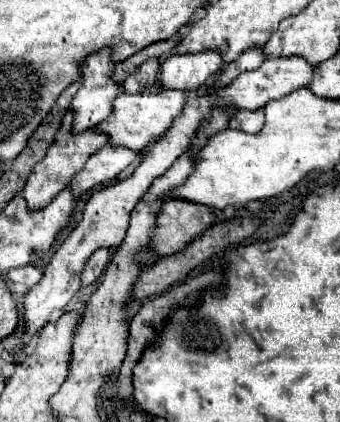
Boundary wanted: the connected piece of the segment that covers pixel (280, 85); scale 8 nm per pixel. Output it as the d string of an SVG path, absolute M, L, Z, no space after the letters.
M275 57L275 59L267 59L257 71L249 71L249 73L243 73L241 77L235 79L233 85L229 85L225 91L221 91L221 97L231 103L233 107L237 105L237 109L257 109L257 107L263 107L267 101L273 101L273 99L281 99L285 95L289 95L291 91L295 89L301 89L301 87L307 87L309 81L313 81L313 73L315 73L315 67L309 65L303 57Z

